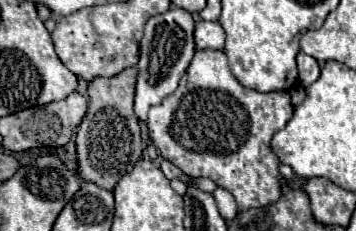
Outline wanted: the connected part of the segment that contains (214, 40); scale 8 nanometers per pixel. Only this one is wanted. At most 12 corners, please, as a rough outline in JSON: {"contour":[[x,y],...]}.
{"contour":[[219,22],[195,26],[197,50],[221,50],[225,30]]}

